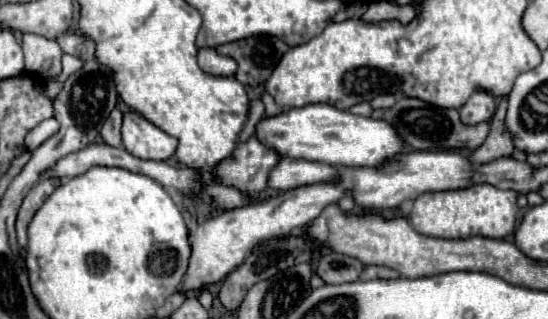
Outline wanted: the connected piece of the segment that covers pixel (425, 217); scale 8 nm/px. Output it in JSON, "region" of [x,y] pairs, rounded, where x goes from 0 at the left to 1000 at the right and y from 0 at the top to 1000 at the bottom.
{"region":[[[865,577],[850,596],[825,602],[777,602],[755,627],[748,696],[759,727],[796,746],[847,746],[847,740],[898,740],[923,746],[938,727],[942,702],[942,602],[912,596],[894,577]]]}

